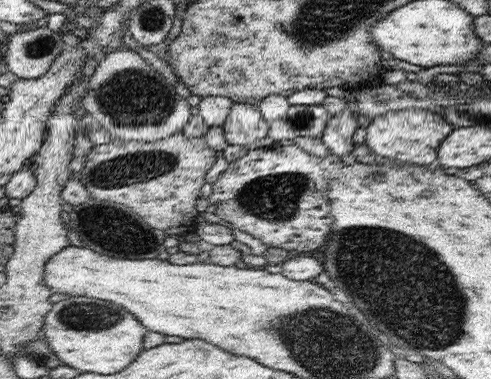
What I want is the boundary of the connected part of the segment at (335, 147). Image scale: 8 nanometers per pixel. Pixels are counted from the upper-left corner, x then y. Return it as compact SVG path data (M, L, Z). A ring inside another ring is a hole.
M351 101L339 115L331 116L324 137L321 138L330 153L340 158L349 155L354 149L352 139L358 129L358 119L353 115L353 108L356 106L357 101Z

